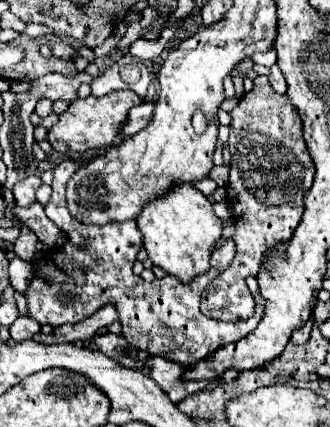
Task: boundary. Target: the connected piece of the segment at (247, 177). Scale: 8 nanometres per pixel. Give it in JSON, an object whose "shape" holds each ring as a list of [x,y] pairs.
{"shape":[[[258,76],[254,80],[254,88],[240,98],[240,102],[230,112],[230,116],[232,116],[232,124],[230,124],[228,146],[232,152],[232,162],[230,162],[230,180],[228,180],[226,192],[228,192],[228,202],[234,212],[232,222],[236,224],[236,234],[234,234],[236,256],[230,262],[230,266],[216,280],[212,280],[202,292],[202,314],[214,320],[238,322],[240,318],[250,318],[254,314],[254,300],[244,282],[246,276],[254,276],[258,272],[260,264],[266,258],[264,252],[268,248],[272,248],[280,240],[292,238],[302,218],[304,194],[312,186],[314,162],[302,138],[302,120],[298,116],[298,110],[292,106],[286,94],[278,94],[272,90],[266,76]]]}

